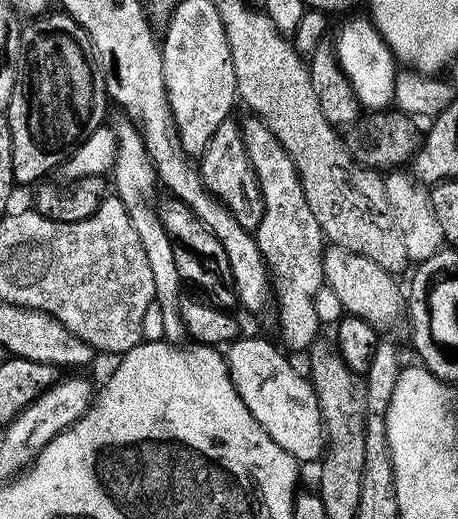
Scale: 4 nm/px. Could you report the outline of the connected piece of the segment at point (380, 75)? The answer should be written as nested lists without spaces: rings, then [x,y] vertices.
[[[363,16],[344,24],[336,37],[334,52],[342,71],[349,77],[354,95],[363,108],[380,111],[393,102],[398,67],[390,47],[376,29],[372,19]]]

